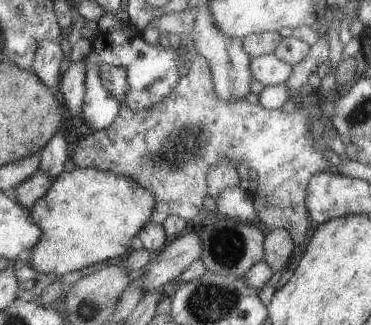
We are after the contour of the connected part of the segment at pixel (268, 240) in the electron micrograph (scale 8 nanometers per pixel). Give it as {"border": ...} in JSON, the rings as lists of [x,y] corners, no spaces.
{"border":[[[273,229],[264,236],[262,261],[270,267],[272,273],[287,274],[286,265],[294,246],[288,231]]]}

